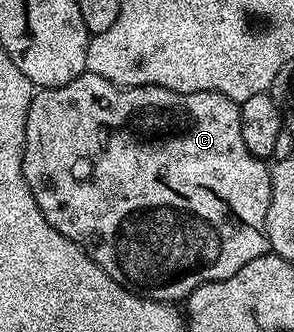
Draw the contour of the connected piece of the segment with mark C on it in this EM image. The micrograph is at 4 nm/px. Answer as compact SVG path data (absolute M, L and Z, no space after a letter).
M87 71L80 77L75 77L73 81L57 89L40 89L33 96L30 103L30 111L26 115L24 178L34 195L34 199L38 203L38 207L42 211L42 215L46 215L46 219L54 228L62 235L66 235L66 239L70 239L75 245L81 245L92 256L94 263L98 263L98 267L102 267L102 271L109 273L118 284L124 286L125 289L131 289L133 293L139 293L142 297L148 297L152 301L183 302L188 294L193 293L198 287L202 287L211 281L230 279L230 275L242 271L242 267L246 267L246 263L250 263L250 259L258 259L269 252L270 249L268 244L268 208L272 198L272 175L269 166L261 158L254 156L246 147L245 140L242 139L242 119L240 118L239 104L221 93L179 93L178 91L170 91L166 87L158 87L157 85L115 85L106 79L102 79L102 75L94 75Z

